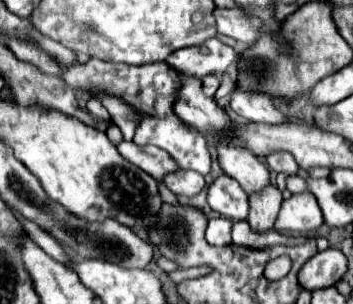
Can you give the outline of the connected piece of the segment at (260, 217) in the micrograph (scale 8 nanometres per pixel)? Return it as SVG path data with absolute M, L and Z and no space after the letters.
M267 185L267 189L263 189L263 193L251 193L249 195L249 225L255 231L263 231L263 229L271 229L279 207L281 207L281 191L273 185Z

